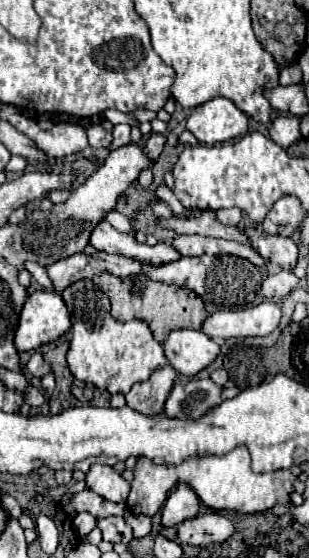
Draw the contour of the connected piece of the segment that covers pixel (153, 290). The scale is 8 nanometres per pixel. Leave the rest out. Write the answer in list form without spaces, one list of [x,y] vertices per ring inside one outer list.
[[[103,273],[99,277],[99,287],[111,301],[111,315],[115,321],[141,319],[151,327],[153,337],[159,343],[163,343],[165,337],[175,329],[199,329],[207,317],[203,301],[193,291],[159,281],[151,283],[151,279],[145,275],[115,277],[111,273]]]

